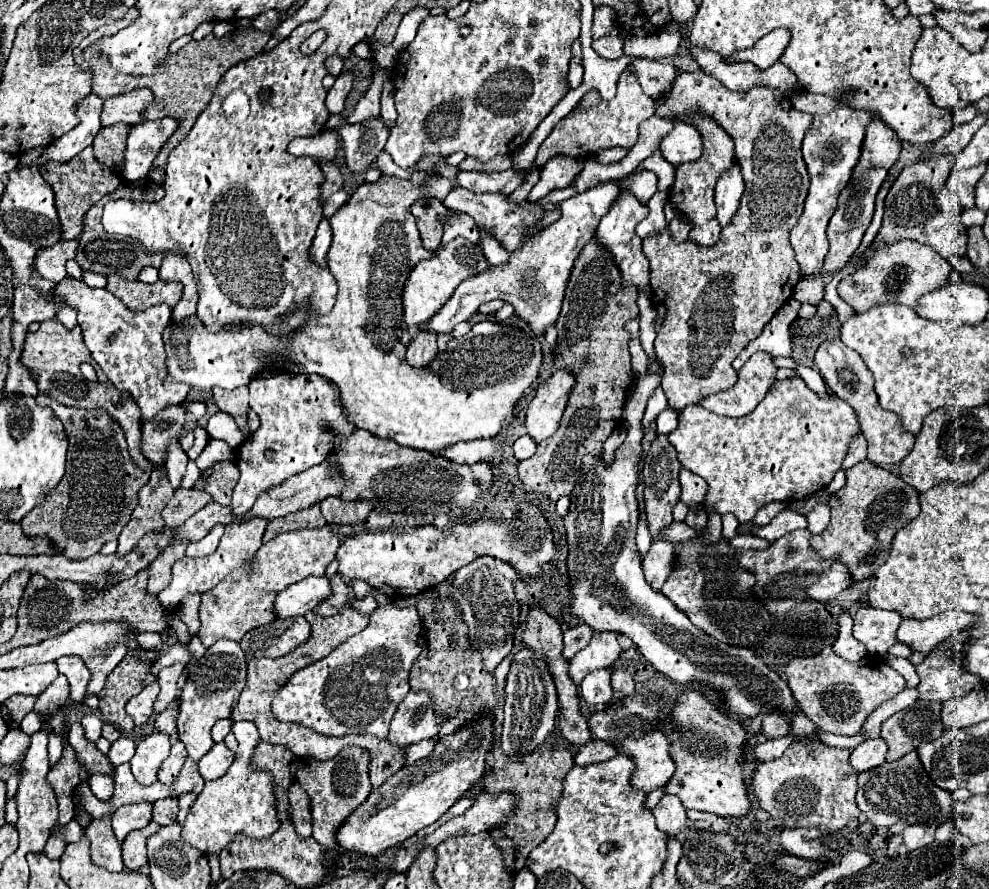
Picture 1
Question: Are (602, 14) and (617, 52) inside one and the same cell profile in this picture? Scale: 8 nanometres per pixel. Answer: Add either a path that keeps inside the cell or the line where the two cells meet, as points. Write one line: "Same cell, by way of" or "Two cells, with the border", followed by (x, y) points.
Two cells, with the border (593, 40), (605, 37), (610, 31), (613, 31), (615, 29), (615, 26), (618, 26)

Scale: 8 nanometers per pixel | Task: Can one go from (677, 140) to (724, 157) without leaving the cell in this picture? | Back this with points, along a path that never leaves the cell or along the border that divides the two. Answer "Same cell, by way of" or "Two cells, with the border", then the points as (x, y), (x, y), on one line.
Two cells, with the border (675, 166), (697, 161), (703, 155), (704, 144), (700, 131), (691, 123), (688, 123), (686, 119)

